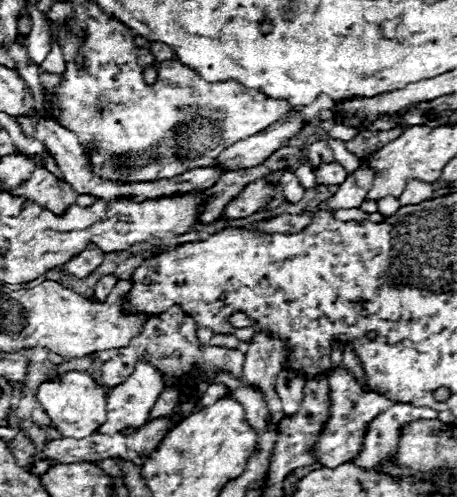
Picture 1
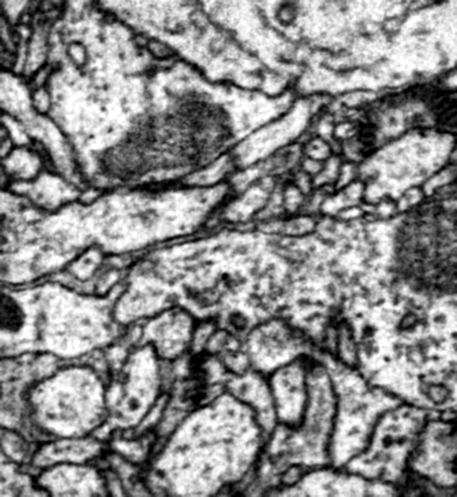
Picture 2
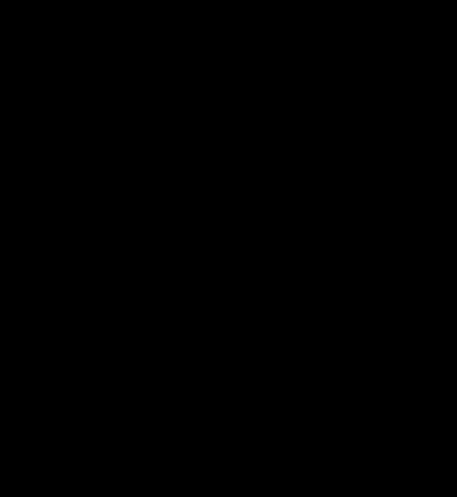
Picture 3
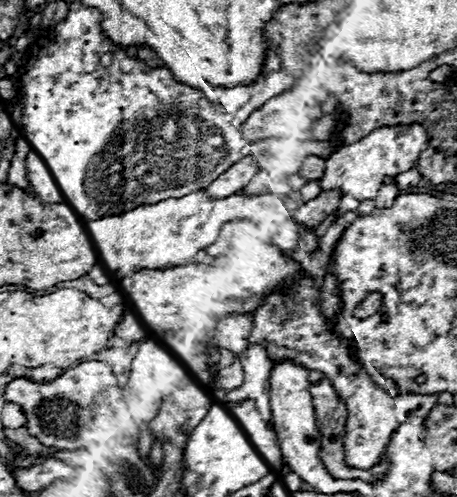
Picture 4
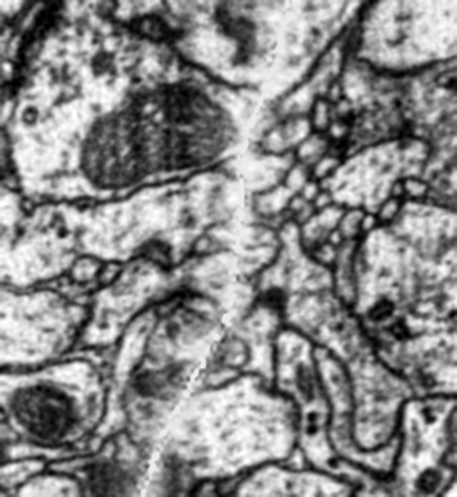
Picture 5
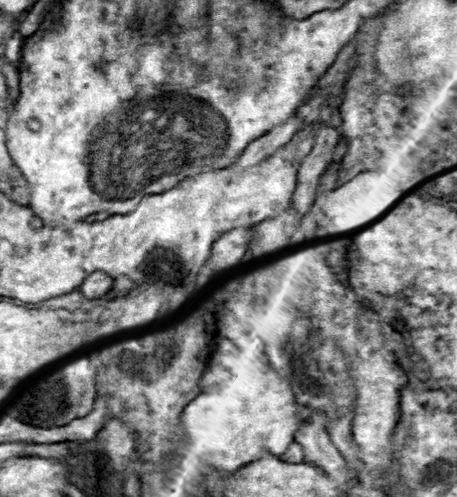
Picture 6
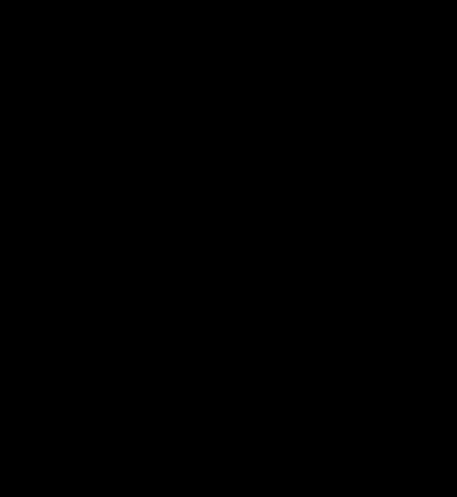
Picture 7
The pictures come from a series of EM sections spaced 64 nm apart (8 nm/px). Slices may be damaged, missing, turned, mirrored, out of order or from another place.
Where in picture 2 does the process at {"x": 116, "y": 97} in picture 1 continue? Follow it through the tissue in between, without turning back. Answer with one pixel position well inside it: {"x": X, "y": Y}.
{"x": 129, "y": 129}

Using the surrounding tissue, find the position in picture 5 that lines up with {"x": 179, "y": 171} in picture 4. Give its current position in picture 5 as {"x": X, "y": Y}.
{"x": 183, "y": 154}

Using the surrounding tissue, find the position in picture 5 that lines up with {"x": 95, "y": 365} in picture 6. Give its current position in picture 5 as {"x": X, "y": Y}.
{"x": 106, "y": 382}

